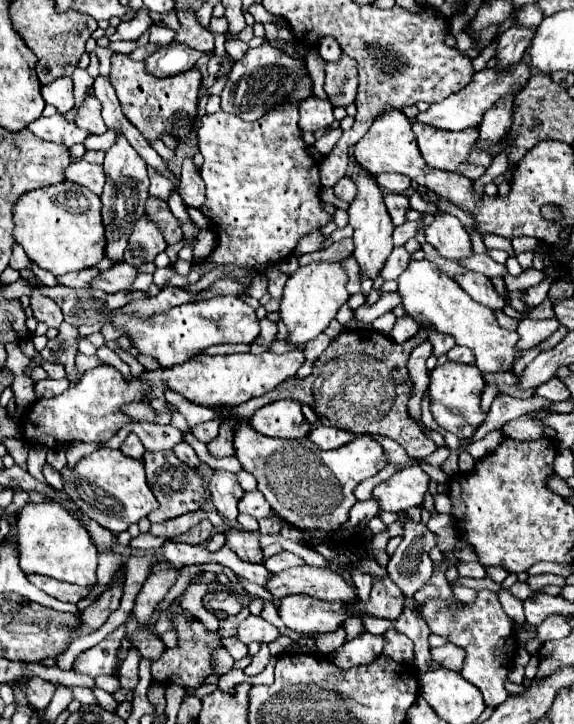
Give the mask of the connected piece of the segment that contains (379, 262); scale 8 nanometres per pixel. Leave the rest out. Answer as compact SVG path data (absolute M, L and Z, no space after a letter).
M362 169L356 185L358 185L358 193L356 193L354 201L352 201L350 207L348 207L350 225L352 225L352 229L354 229L354 247L356 247L356 249L354 249L354 257L356 257L358 265L360 265L360 269L362 269L370 279L374 279L374 277L380 273L384 261L388 259L388 255L390 255L390 251L392 251L392 247L394 247L394 245L392 245L394 225L392 225L390 215L388 215L388 211L386 211L386 207L384 207L382 191L380 191L380 187L376 187L374 177L368 175L368 171Z

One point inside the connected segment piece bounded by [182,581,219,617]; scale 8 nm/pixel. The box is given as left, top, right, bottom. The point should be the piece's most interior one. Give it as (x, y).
(192, 600)

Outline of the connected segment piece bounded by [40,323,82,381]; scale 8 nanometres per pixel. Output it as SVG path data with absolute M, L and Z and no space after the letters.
M62 323L60 325L60 335L52 341L48 341L46 349L40 351L40 357L48 363L62 363L66 367L66 377L68 381L76 381L80 379L80 371L76 371L74 367L74 355L78 351L78 343L76 343L76 337L78 337L78 329L70 323Z

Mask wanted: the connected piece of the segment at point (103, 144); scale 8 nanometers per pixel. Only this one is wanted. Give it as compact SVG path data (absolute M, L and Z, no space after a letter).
M108 129L104 135L88 135L88 139L84 141L84 147L94 151L106 151L114 141L116 141L116 133Z

